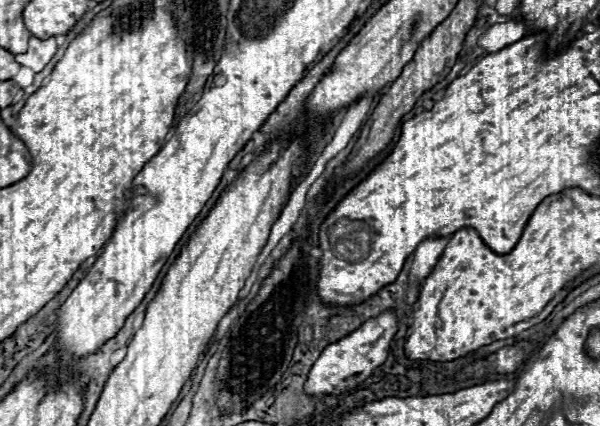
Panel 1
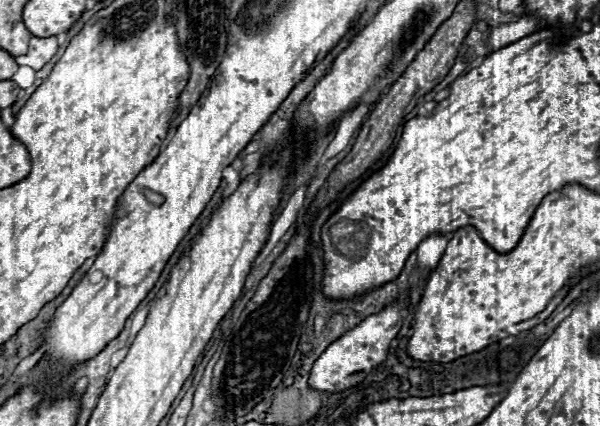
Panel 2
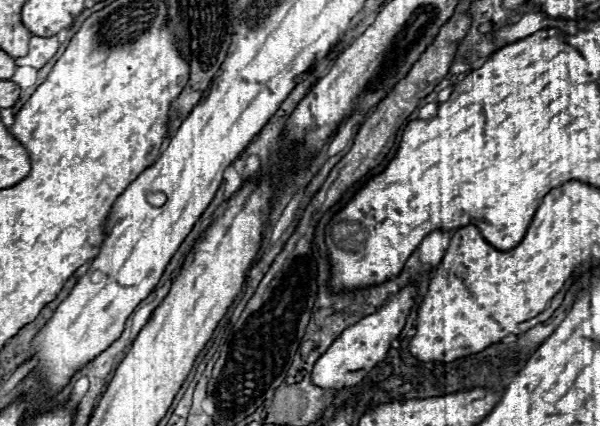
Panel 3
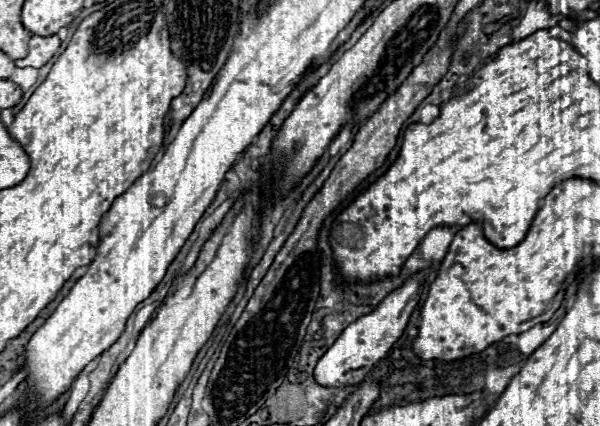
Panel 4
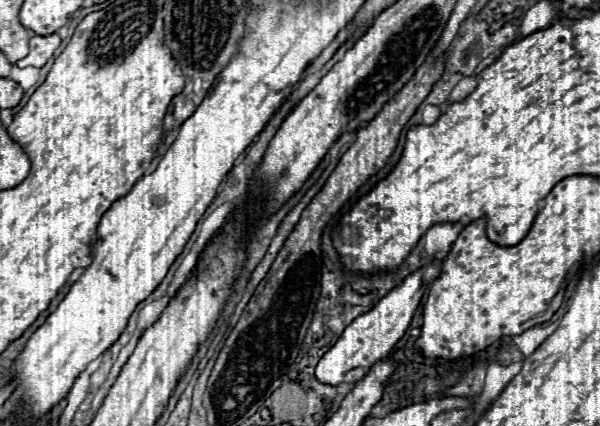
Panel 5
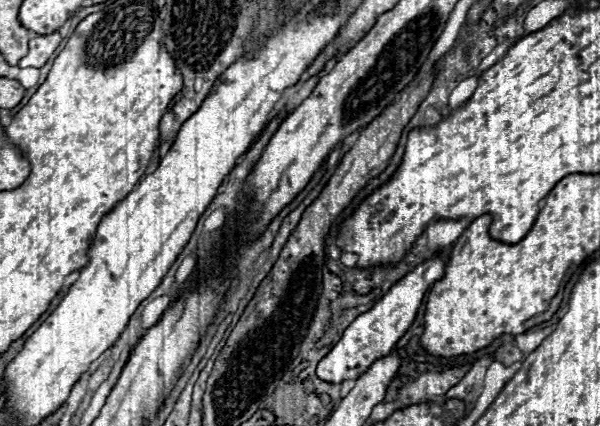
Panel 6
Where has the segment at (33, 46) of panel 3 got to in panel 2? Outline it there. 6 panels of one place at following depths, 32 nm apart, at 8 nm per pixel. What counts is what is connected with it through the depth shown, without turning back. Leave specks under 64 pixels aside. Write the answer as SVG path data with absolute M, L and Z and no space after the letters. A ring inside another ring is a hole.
M32 36L30 38L30 50L28 50L28 54L18 56L16 62L20 66L30 66L34 70L40 70L46 62L50 62L50 58L56 54L56 50L58 50L56 36L50 36L50 38Z

